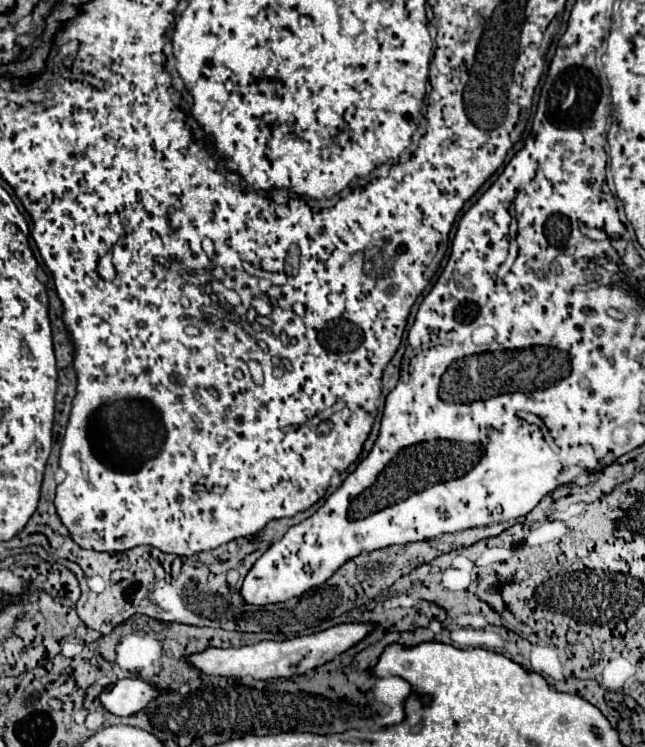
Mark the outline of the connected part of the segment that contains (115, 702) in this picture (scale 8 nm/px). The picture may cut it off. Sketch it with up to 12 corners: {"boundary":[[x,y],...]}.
{"boundary":[[119,679],[99,693],[103,709],[123,717],[153,699],[143,679]]}

